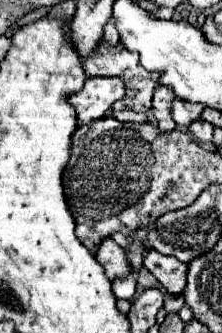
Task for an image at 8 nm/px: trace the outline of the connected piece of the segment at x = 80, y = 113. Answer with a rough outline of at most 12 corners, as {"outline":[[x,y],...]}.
{"outline":[[89,77],[69,97],[77,123],[105,117],[125,95],[119,77]]}

